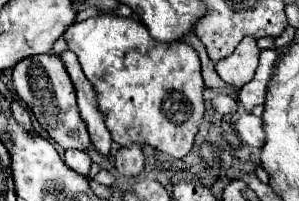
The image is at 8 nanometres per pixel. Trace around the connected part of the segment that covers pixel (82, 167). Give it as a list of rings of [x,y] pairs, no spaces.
[[[66,149],[64,161],[66,161],[66,165],[68,165],[70,169],[74,169],[74,171],[80,173],[80,175],[88,175],[90,165],[92,165],[90,155],[84,153],[84,151],[80,151],[80,149]]]

